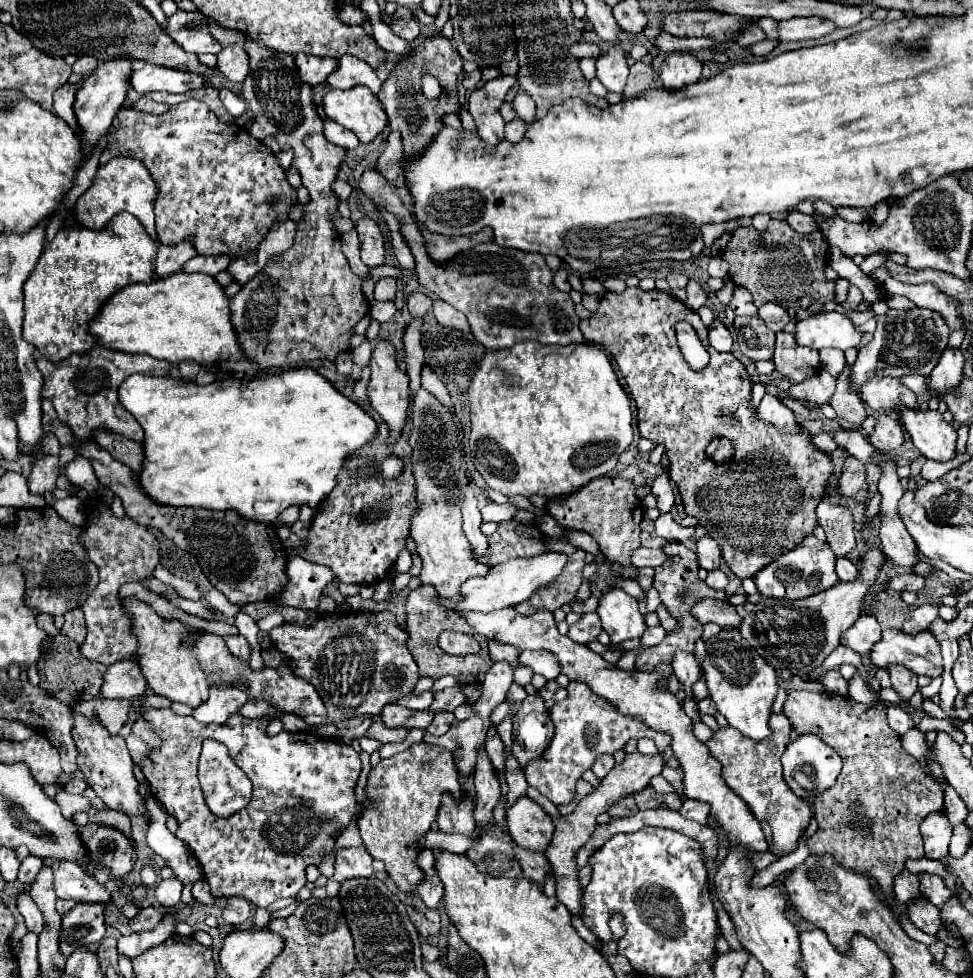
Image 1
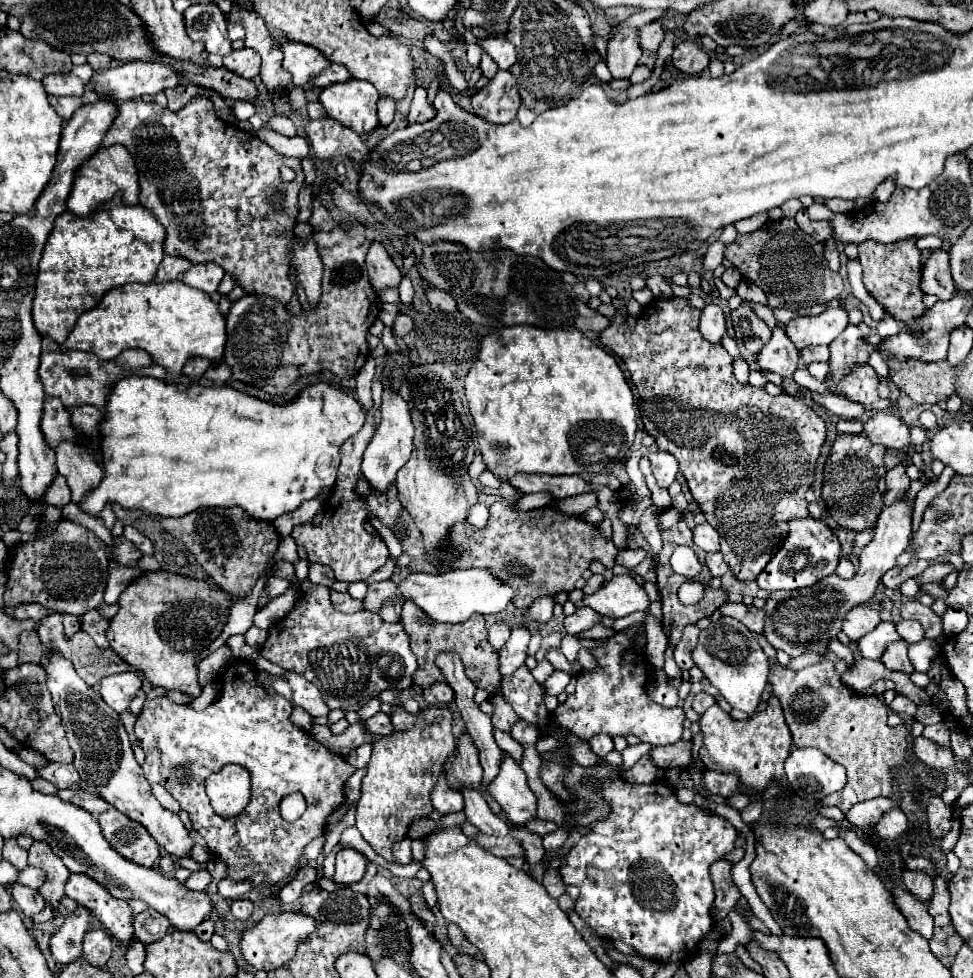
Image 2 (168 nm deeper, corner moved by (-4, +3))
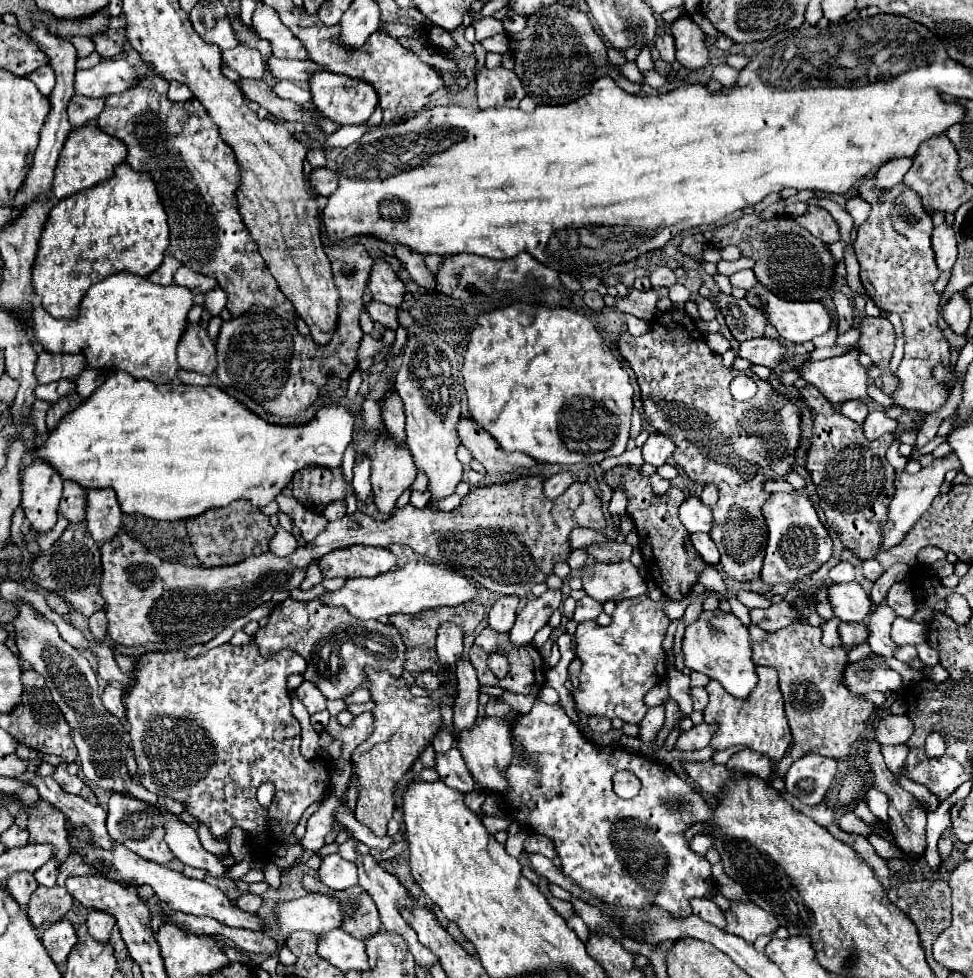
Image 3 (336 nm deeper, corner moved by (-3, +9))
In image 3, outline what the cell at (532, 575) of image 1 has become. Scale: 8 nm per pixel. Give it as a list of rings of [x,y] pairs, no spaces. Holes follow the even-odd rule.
[[[409,562],[403,568],[379,574],[375,578],[355,578],[345,580],[343,588],[335,592],[323,592],[319,598],[327,606],[343,606],[359,620],[371,620],[391,614],[417,614],[429,608],[441,606],[459,606],[477,596],[477,588],[471,580],[459,572],[449,572],[437,564],[429,562]]]

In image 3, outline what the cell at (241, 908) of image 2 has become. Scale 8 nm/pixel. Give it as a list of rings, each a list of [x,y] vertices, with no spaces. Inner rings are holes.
[[[243,894],[243,896],[239,896],[237,898],[237,906],[241,908],[241,910],[245,910],[245,912],[251,912],[251,914],[257,914],[257,910],[259,910],[259,906],[261,906],[261,896],[255,896],[255,894]]]

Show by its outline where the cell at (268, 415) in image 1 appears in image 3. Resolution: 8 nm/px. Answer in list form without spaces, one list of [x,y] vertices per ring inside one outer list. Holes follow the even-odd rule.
[[[111,372],[105,378],[105,382],[77,410],[69,412],[67,418],[63,416],[63,420],[57,424],[57,428],[49,432],[47,440],[43,440],[41,444],[35,446],[35,456],[39,460],[51,464],[51,468],[55,468],[61,474],[63,480],[77,482],[77,484],[81,484],[81,488],[113,488],[117,492],[117,498],[119,498],[119,506],[125,514],[135,514],[137,512],[137,514],[143,514],[143,516],[153,518],[153,520],[187,520],[187,518],[199,516],[199,514],[203,514],[211,508],[223,508],[223,506],[227,506],[227,504],[231,504],[239,498],[245,498],[251,504],[255,504],[257,508],[263,508],[269,502],[273,502],[275,496],[291,482],[293,474],[299,472],[307,464],[337,468],[343,460],[345,448],[351,442],[353,422],[355,422],[355,418],[345,406],[329,406],[329,408],[319,410],[317,418],[313,418],[305,426],[275,426],[275,424],[267,424],[263,418],[249,412],[241,402],[237,402],[229,394],[221,392],[217,386],[185,386],[181,382],[155,386],[153,382],[137,380],[127,372]]]

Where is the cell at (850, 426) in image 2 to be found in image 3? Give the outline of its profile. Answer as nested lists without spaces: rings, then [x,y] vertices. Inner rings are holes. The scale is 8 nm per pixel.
[[[847,400],[847,402],[843,402],[843,410],[841,412],[843,412],[843,416],[847,416],[847,418],[859,422],[859,424],[869,414],[869,410],[867,410],[867,406],[865,406],[863,400]]]

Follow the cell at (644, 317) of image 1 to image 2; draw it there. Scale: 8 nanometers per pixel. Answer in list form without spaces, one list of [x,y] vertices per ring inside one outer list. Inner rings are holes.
[[[672,296],[672,298],[656,298],[648,306],[642,308],[642,314],[636,320],[636,328],[630,328],[628,322],[624,322],[624,316],[618,316],[616,320],[610,322],[610,326],[606,330],[600,332],[600,342],[608,350],[618,354],[620,360],[626,364],[626,368],[630,372],[630,378],[632,378],[632,382],[634,382],[634,386],[638,390],[638,396],[640,396],[638,404],[640,404],[640,410],[642,410],[640,414],[642,414],[646,432],[650,436],[654,436],[656,446],[660,450],[670,452],[678,460],[680,470],[682,470],[682,474],[684,474],[684,478],[688,482],[692,498],[698,502],[702,514],[706,516],[706,522],[712,524],[712,528],[716,528],[718,534],[720,534],[720,546],[722,546],[720,552],[724,554],[724,560],[728,562],[730,570],[734,572],[734,576],[738,580],[754,580],[766,568],[766,564],[776,554],[776,550],[780,550],[780,546],[784,544],[784,538],[788,536],[788,520],[806,518],[808,516],[806,492],[810,490],[810,486],[814,482],[816,460],[820,458],[822,446],[826,442],[826,426],[824,426],[824,420],[810,406],[806,406],[798,398],[792,398],[788,394],[770,396],[770,394],[766,394],[764,388],[756,388],[756,386],[750,386],[750,384],[740,384],[732,374],[732,358],[730,358],[730,354],[724,350],[722,344],[712,344],[712,342],[708,342],[708,340],[704,340],[700,336],[698,320],[700,320],[700,310],[694,308],[688,302],[688,298],[676,298],[676,296]]]

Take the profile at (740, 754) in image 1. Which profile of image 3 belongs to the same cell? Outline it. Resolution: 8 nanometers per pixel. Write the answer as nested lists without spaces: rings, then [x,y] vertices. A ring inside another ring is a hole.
[[[757,666],[757,676],[759,676],[759,682],[751,692],[751,696],[747,696],[747,700],[739,700],[731,696],[717,680],[709,680],[709,684],[705,686],[709,694],[709,704],[703,710],[703,716],[707,724],[717,724],[717,732],[709,746],[713,750],[725,750],[729,746],[745,744],[755,752],[771,756],[771,760],[781,760],[785,750],[789,748],[791,732],[783,710],[783,696],[779,690],[777,672],[771,666]]]

